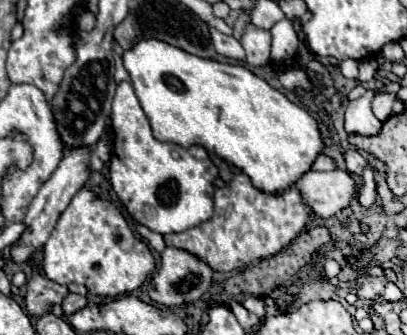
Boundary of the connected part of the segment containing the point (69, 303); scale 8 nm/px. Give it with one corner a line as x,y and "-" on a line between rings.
68,293
62,301
62,311
66,317
70,317
72,313
84,309
84,305
88,305
88,299
82,297
82,295
76,295
76,293

